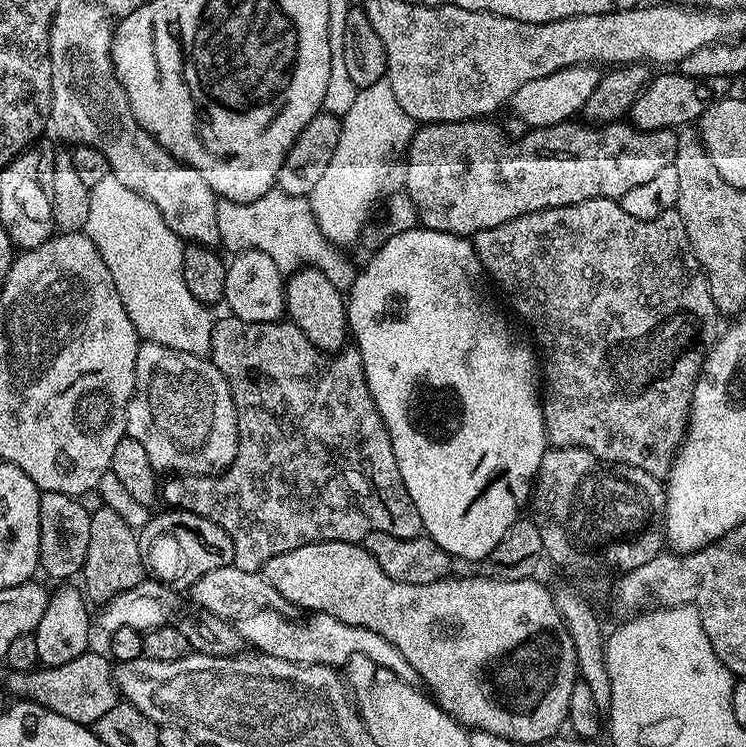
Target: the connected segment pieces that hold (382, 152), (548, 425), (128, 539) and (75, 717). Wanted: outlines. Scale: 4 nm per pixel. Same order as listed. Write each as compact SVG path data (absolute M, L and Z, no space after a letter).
M386 78L357 89L353 105L341 117L333 157L308 197L317 224L329 242L346 248L360 240L374 200L404 192L407 167L406 159L401 156L407 153L417 127L417 121L399 105L394 88Z
M590 198L586 202L570 206L531 212L502 226L494 226L490 230L478 230L475 236L471 237L471 241L476 257L480 260L481 269L508 295L513 310L532 327L532 332L536 335L535 343L542 357L542 407L547 443L553 448L590 450L590 454L610 464L634 466L638 470L646 470L646 474L651 476L667 477L688 430L692 391L696 389L696 379L700 377L704 357L712 349L718 335L718 313L714 306L714 298L710 298L708 279L704 277L704 271L696 261L679 212L673 210L658 214L658 218L653 220L639 220L630 218L630 214L626 214L626 210L622 210L622 206L615 200Z
M103 506L97 509L90 518L90 547L86 550L82 588L93 605L103 606L110 598L138 586L138 582L146 578L146 569L142 562L137 529L126 526L126 522L122 522L122 517L114 514L114 510Z
M89 650L62 666L40 666L31 672L9 671L8 688L13 697L33 700L54 714L62 714L62 718L70 718L70 722L91 726L118 702L114 668L109 657L104 656Z

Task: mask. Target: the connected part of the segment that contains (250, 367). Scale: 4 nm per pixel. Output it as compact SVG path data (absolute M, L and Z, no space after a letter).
M231 314L225 320L217 319L212 325L212 351L210 359L213 366L226 378L232 401L236 407L236 425L238 426L238 446L232 465L219 474L211 476L185 476L172 474L162 484L162 500L169 509L181 508L187 512L198 514L202 518L210 518L226 534L230 534L230 542L234 542L234 558L232 563L238 570L260 572L270 558L278 558L278 554L286 554L286 550L298 550L298 546L317 544L327 540L341 540L355 544L363 542L367 536L375 532L385 532L394 538L414 538L424 532L422 518L418 514L418 506L410 498L406 486L402 482L402 474L398 470L398 462L394 458L394 446L390 442L390 434L386 430L386 422L382 414L378 414L378 406L370 394L370 386L366 382L364 363L360 349L345 346L338 352L323 352L298 330L291 322L246 322Z

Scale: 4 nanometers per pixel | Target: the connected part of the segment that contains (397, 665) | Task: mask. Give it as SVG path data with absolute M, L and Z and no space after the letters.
M275 608L258 610L254 614L246 614L238 620L238 627L244 635L244 643L249 649L262 652L266 656L282 658L286 662L295 664L324 664L328 668L347 665L350 658L361 656L370 658L380 668L390 670L398 674L406 683L415 685L418 677L414 666L398 654L382 634L374 634L374 630L363 628L362 626L350 626L346 622L338 622L325 612L313 612L307 618L309 620L291 620L288 616L283 616L283 611Z

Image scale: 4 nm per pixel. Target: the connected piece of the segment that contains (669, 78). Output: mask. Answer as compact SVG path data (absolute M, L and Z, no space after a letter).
M664 70L661 72L664 72L661 74L661 76L660 73L653 75L652 81L650 81L646 86L646 90L642 90L642 94L638 94L638 102L634 102L634 106L632 107L630 113L631 123L635 124L637 128L641 128L643 132L645 132L646 130L662 130L663 128L679 130L685 126L691 125L693 122L699 121L701 114L704 113L707 108L709 108L710 106L714 106L716 103L719 102L719 100L725 99L725 97L729 95L728 84L730 84L730 80L727 76L704 76L703 78L701 78L701 80L699 80L698 78L683 76L683 74L678 70Z

